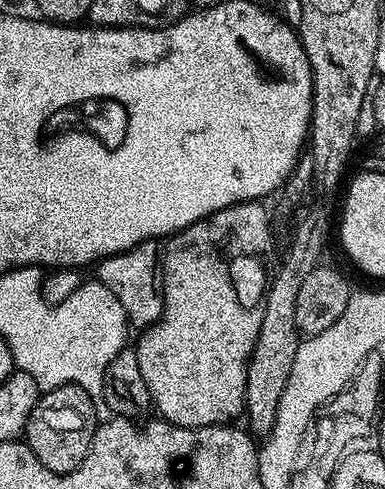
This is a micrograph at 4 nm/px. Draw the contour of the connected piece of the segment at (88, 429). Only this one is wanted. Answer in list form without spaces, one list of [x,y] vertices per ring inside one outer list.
[[[62,385],[48,389],[40,396],[27,420],[25,443],[37,455],[37,459],[49,471],[54,473],[71,473],[85,459],[93,443],[97,418],[97,403],[81,387]]]

